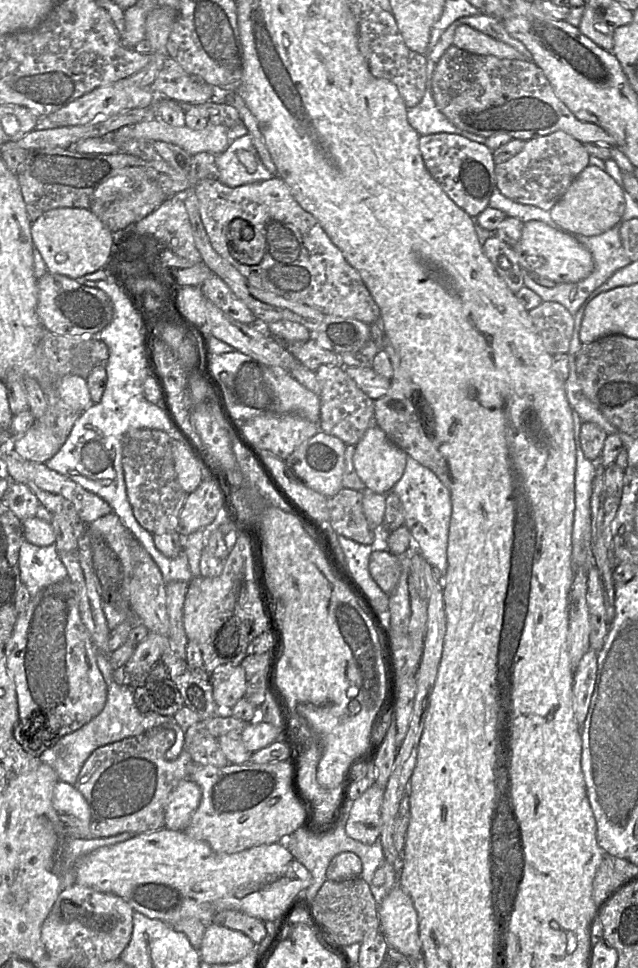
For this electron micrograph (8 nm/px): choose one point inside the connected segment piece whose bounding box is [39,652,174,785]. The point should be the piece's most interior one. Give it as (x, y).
(119, 719)

